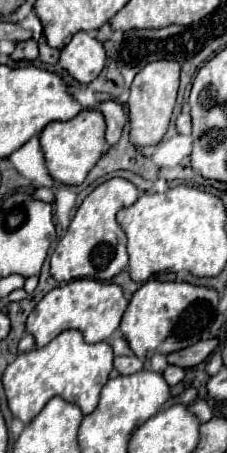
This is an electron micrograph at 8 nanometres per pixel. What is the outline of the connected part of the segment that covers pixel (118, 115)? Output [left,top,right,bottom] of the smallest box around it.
[97,102,127,146]

